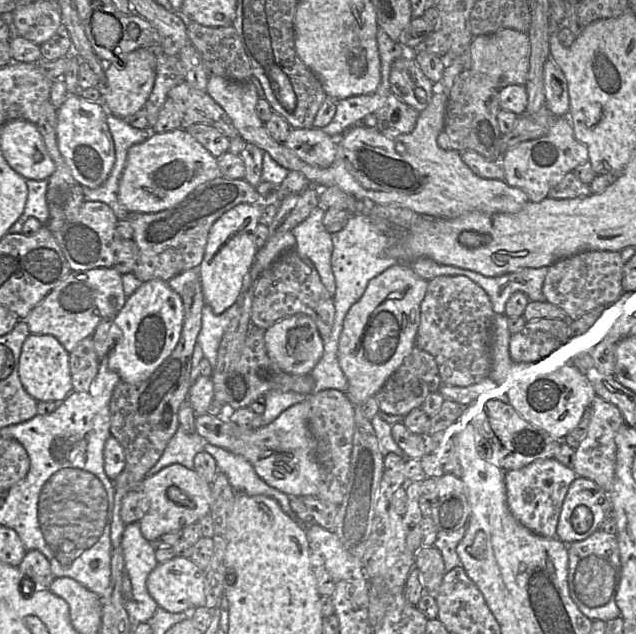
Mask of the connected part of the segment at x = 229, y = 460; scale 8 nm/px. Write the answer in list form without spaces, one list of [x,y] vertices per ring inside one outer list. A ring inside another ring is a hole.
[[[209,443],[204,446],[204,451],[214,458],[218,471],[227,476],[235,492],[242,492],[249,496],[265,495],[275,499],[282,510],[300,528],[304,528],[304,522],[291,508],[289,496],[267,485],[244,457]]]

